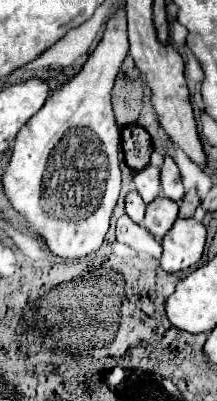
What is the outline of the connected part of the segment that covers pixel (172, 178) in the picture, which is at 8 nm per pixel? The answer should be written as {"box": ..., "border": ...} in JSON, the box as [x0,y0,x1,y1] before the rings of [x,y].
{"box":[161,156,185,202],"border":[[[165,156],[163,168],[161,168],[161,186],[163,186],[163,196],[167,196],[173,202],[179,202],[185,196],[179,168],[171,156]]]}

